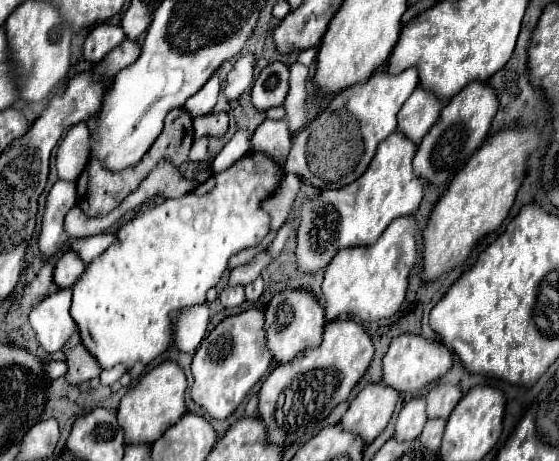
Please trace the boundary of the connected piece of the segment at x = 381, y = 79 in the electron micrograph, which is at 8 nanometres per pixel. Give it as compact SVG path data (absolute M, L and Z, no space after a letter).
M408 68L396 76L388 76L386 70L378 70L366 84L356 84L350 90L344 90L326 106L324 112L318 114L316 120L310 122L304 132L292 140L292 150L284 170L304 176L320 190L352 184L368 168L378 144L396 132L396 114L416 86L418 70Z

